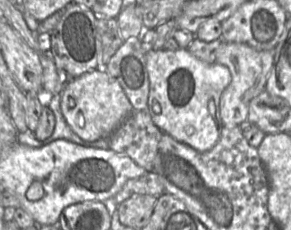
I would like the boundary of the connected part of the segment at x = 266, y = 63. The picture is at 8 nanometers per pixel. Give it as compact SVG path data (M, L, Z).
M223 42L218 49L216 62L230 70L231 82L220 97L220 117L223 127L236 127L247 120L249 103L265 89L274 59L274 49L259 51L243 43Z

